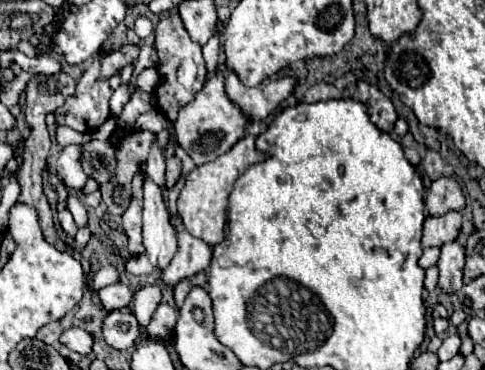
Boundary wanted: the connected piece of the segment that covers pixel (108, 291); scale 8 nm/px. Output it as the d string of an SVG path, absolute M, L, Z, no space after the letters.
M117 281L113 285L107 285L107 287L99 289L99 299L101 299L105 309L113 311L113 309L127 307L131 303L131 299L133 299L133 293L123 281Z

